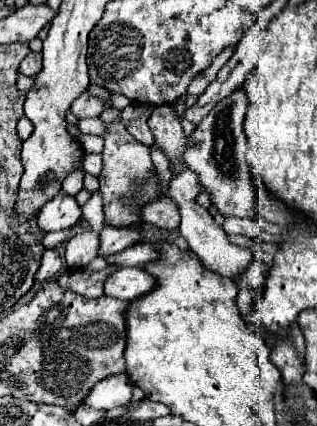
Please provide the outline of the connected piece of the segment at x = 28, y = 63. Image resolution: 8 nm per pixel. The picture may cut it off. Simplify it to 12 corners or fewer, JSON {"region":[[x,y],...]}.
{"region":[[29,53],[19,71],[35,77],[41,71],[41,53]]}

